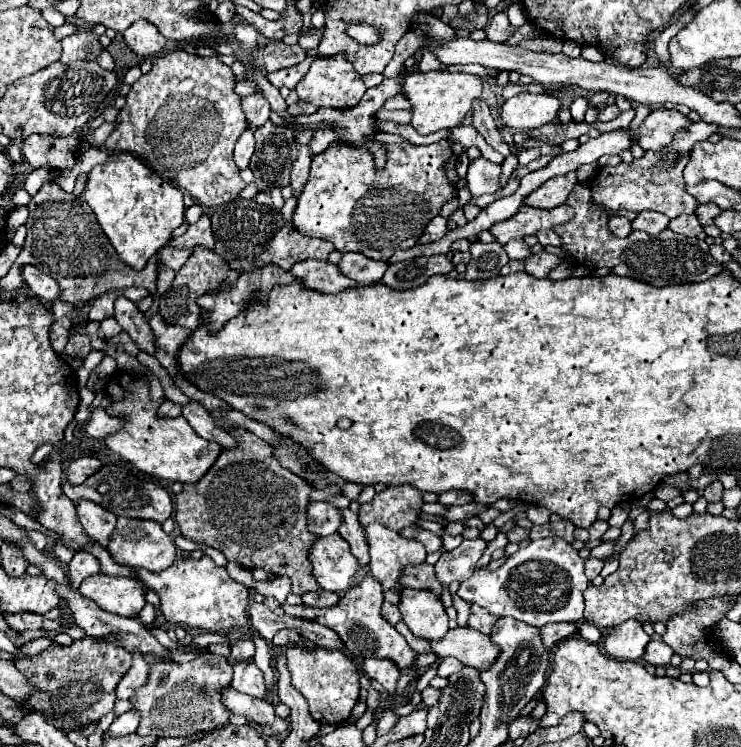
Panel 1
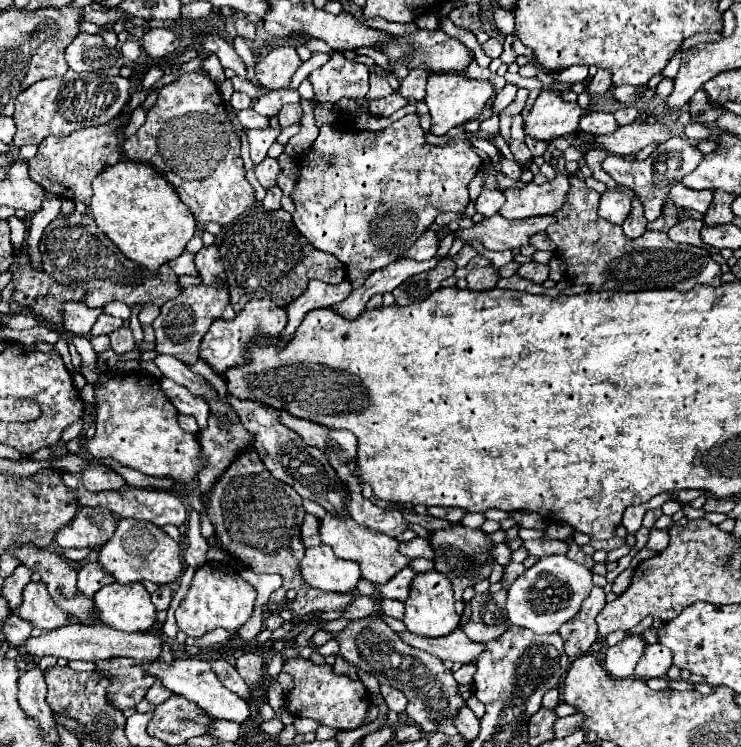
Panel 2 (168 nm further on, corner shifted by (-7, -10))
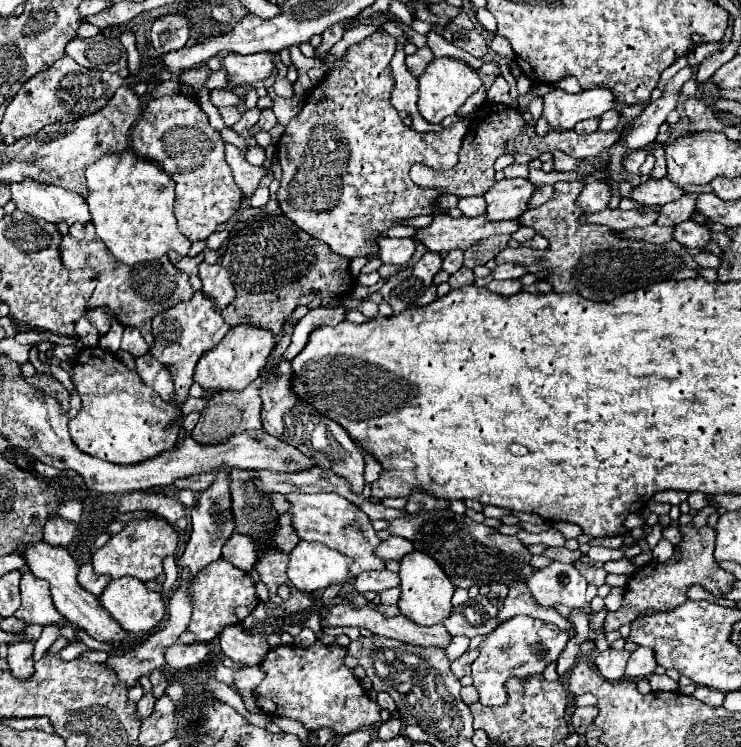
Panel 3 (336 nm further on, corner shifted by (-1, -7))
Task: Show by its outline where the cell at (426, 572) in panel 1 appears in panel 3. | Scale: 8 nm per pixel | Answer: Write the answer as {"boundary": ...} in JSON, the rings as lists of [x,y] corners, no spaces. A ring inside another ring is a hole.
{"boundary":[[[388,569],[382,571],[368,571],[356,577],[354,581],[354,589],[364,593],[364,591],[374,591],[374,593],[382,593],[386,589],[398,587],[400,585],[400,577],[398,573],[392,573]]]}

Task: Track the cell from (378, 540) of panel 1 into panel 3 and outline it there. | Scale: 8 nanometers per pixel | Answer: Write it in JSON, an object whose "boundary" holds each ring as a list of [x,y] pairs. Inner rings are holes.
{"boundary":[[[290,493],[286,495],[288,501],[292,503],[292,517],[294,517],[294,529],[304,541],[318,541],[324,543],[330,549],[340,551],[342,555],[348,555],[352,559],[350,573],[356,577],[364,571],[372,569],[384,569],[386,561],[374,553],[374,549],[380,545],[380,539],[368,519],[366,513],[360,511],[354,503],[350,503],[346,497],[338,493]]]}

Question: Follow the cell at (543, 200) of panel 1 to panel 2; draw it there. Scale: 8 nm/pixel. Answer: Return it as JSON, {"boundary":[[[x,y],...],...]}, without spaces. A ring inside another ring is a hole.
{"boundary":[[[556,170],[556,178],[546,184],[522,184],[502,190],[506,196],[500,214],[504,218],[532,218],[542,214],[554,214],[566,204],[566,194],[570,190],[568,174]]]}

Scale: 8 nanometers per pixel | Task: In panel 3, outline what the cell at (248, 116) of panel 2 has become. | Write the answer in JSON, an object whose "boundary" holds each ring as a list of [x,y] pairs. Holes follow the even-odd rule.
{"boundary":[[[224,107],[224,109],[220,109],[220,115],[222,115],[222,119],[224,119],[224,123],[228,127],[232,127],[234,123],[238,123],[240,117],[242,117],[240,109],[236,109],[236,107]]]}

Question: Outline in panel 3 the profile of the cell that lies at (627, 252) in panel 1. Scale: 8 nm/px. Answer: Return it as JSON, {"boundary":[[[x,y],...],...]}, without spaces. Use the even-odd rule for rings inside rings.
{"boundary":[[[560,181],[554,185],[554,195],[544,205],[528,209],[528,213],[520,217],[522,225],[534,227],[550,241],[546,251],[510,251],[510,247],[506,247],[496,255],[496,261],[524,263],[530,273],[546,273],[546,279],[554,285],[556,293],[578,293],[590,301],[612,301],[626,291],[636,291],[652,283],[700,277],[700,265],[688,249],[684,245],[676,245],[676,241],[652,245],[638,239],[624,239],[606,225],[582,223],[580,217],[584,213],[576,205],[582,189],[584,183],[580,181]]]}

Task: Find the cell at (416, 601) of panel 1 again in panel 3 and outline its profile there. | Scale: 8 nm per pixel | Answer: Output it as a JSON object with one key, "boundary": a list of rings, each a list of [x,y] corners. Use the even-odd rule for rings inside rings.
{"boundary":[[[414,551],[408,557],[404,557],[400,561],[400,615],[404,615],[410,621],[416,621],[416,625],[436,625],[436,623],[444,623],[450,613],[452,613],[452,595],[454,595],[454,585],[450,583],[450,579],[446,577],[446,573],[440,569],[440,565],[436,565],[436,561],[432,561],[432,557]]]}

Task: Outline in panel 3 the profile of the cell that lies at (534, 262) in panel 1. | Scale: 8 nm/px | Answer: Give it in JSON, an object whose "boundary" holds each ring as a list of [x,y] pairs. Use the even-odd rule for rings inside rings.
{"boundary":[[[502,263],[492,271],[494,279],[520,279],[528,273],[528,269],[520,263]]]}

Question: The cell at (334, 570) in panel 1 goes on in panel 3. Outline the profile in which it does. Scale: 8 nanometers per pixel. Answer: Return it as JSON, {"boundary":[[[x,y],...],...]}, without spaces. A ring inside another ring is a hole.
{"boundary":[[[300,541],[290,553],[288,577],[300,591],[318,591],[336,583],[344,583],[348,577],[350,561],[338,551],[322,543]]]}

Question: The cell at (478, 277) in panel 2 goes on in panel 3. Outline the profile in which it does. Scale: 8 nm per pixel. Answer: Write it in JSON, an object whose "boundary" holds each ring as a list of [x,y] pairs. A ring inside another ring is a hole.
{"boundary":[[[462,267],[462,269],[458,269],[454,275],[450,275],[448,283],[450,283],[452,289],[462,289],[462,287],[466,287],[466,285],[472,285],[474,279],[476,279],[476,277],[474,277],[474,271],[468,269],[468,267]]]}

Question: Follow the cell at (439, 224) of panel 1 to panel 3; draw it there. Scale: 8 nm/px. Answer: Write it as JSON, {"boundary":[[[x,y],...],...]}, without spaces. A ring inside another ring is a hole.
{"boundary":[[[382,237],[380,241],[380,259],[390,265],[406,265],[416,251],[416,241],[412,237],[406,239],[390,239]]]}

